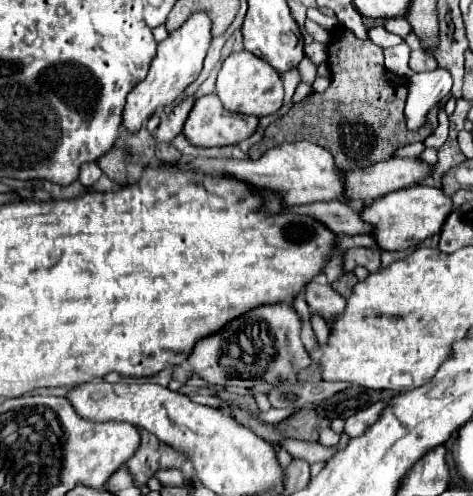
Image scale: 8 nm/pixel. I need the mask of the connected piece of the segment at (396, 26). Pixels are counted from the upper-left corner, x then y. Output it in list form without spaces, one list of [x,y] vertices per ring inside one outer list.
[[[388,17],[388,19],[384,21],[384,29],[390,31],[390,33],[396,33],[396,35],[400,35],[400,37],[406,37],[406,35],[410,33],[408,23],[404,23],[402,17]]]

